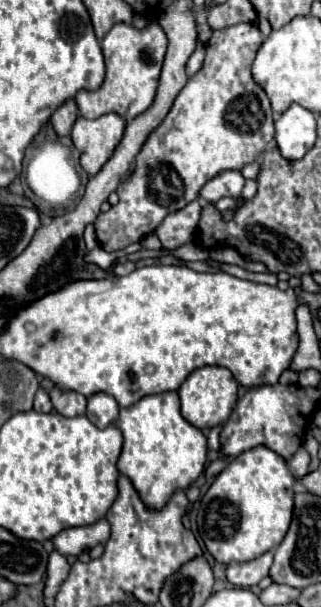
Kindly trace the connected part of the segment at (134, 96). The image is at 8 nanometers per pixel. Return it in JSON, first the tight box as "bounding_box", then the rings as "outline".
{"bounding_box":[75,19,167,121],"outline":[[[157,19],[149,21],[149,27],[145,29],[137,29],[127,23],[115,23],[113,29],[103,37],[101,47],[107,65],[105,81],[95,91],[79,91],[75,97],[77,107],[87,119],[95,119],[109,111],[115,111],[125,121],[131,121],[139,113],[143,113],[155,99],[159,73],[167,51],[167,37]]]}

